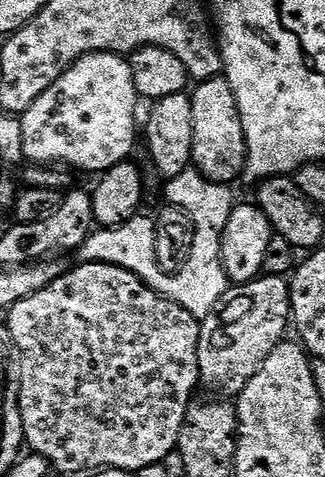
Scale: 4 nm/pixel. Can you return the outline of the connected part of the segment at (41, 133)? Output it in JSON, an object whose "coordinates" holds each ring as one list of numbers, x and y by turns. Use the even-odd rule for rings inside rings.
{"coordinates":[[92,52,63,69,50,90,46,90,20,117,24,159,36,166,67,166,103,174,125,163,136,140,136,87,131,63,115,52]]}

